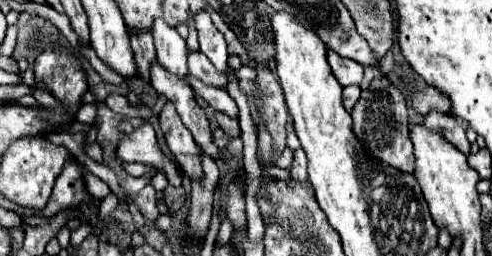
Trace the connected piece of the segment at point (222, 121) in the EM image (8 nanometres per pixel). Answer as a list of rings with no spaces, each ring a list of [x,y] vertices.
[[[215,111],[215,113],[213,113],[213,119],[217,121],[217,125],[223,129],[223,133],[225,133],[227,137],[233,137],[235,133],[241,133],[241,131],[239,131],[239,121],[235,121],[235,119],[227,117],[225,113]]]

